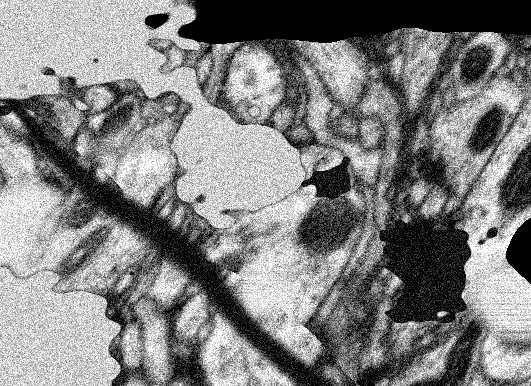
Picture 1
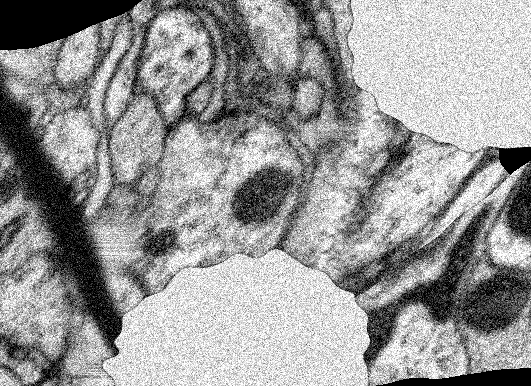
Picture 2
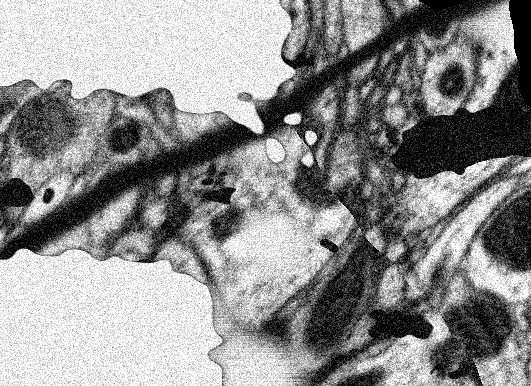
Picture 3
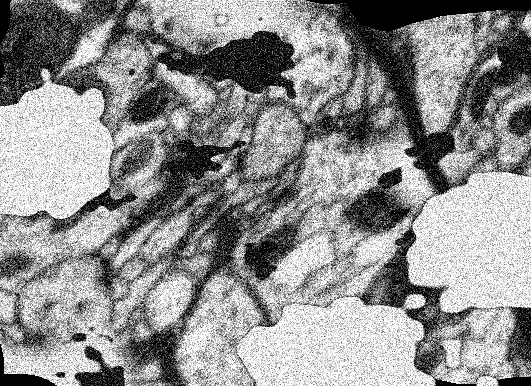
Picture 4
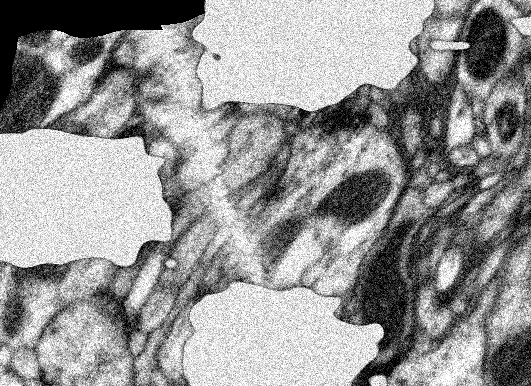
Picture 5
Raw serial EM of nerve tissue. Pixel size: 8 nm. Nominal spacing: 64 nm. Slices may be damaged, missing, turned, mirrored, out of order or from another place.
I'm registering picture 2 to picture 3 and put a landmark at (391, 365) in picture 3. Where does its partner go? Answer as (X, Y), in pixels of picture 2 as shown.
(391, 306)

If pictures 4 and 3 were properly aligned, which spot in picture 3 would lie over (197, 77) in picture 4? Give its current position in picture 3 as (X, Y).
(162, 124)

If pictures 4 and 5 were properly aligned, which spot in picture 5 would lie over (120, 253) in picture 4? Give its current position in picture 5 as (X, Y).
(136, 295)

